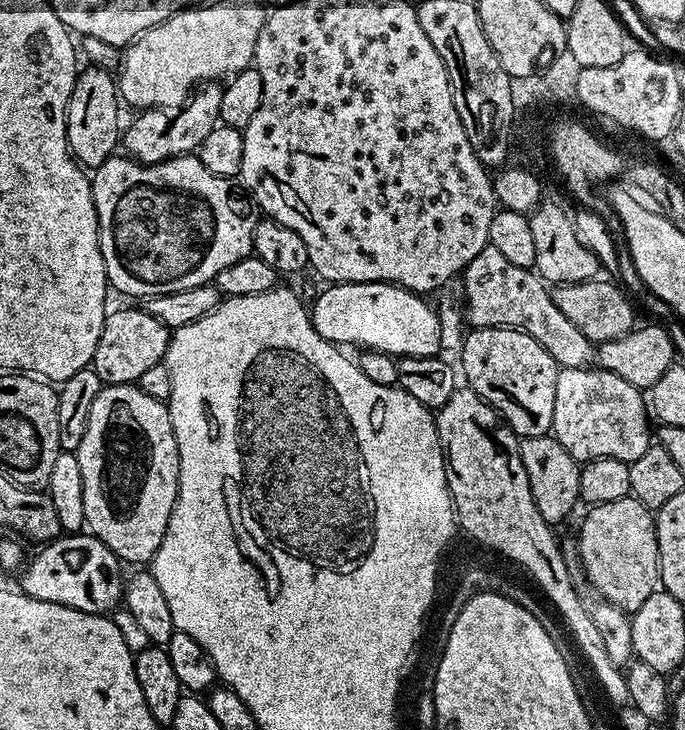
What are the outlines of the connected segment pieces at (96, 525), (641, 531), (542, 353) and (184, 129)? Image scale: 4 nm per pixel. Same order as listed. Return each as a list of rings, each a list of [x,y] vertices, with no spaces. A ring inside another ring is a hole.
[[[135,383],[101,387],[94,406],[90,406],[86,435],[75,454],[82,469],[82,506],[86,506],[87,531],[104,542],[121,562],[129,560],[136,564],[132,566],[147,565],[156,557],[158,546],[162,546],[180,489],[180,459],[167,403],[142,394]]]
[[[632,495],[626,498],[618,498],[618,502],[606,502],[605,504],[593,504],[587,509],[588,513],[584,516],[584,521],[580,524],[580,537],[574,541],[574,547],[578,553],[578,564],[584,567],[584,572],[588,575],[590,583],[596,587],[595,595],[601,600],[609,600],[614,606],[624,609],[625,612],[631,614],[638,610],[638,606],[642,606],[642,602],[646,602],[646,598],[650,598],[652,592],[657,591],[660,584],[660,559],[658,558],[658,538],[656,537],[656,517],[653,509],[642,506],[642,502],[638,502]]]
[[[472,328],[460,348],[467,387],[494,406],[517,436],[546,436],[554,422],[554,386],[558,365],[530,334],[516,328]]]
[[[205,82],[189,95],[183,104],[145,108],[132,120],[132,125],[122,132],[122,148],[133,160],[141,164],[156,164],[175,156],[195,153],[200,144],[220,124],[222,87],[216,82]]]

